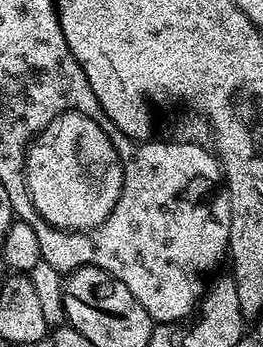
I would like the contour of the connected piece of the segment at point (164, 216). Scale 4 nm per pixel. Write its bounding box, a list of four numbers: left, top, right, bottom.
[21,129,231,324]

